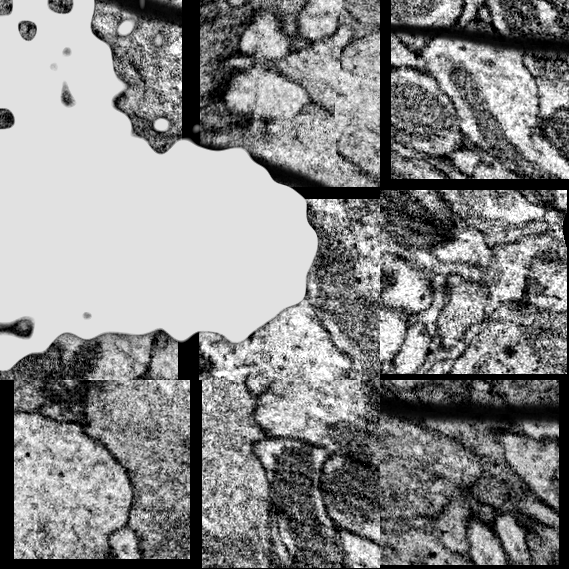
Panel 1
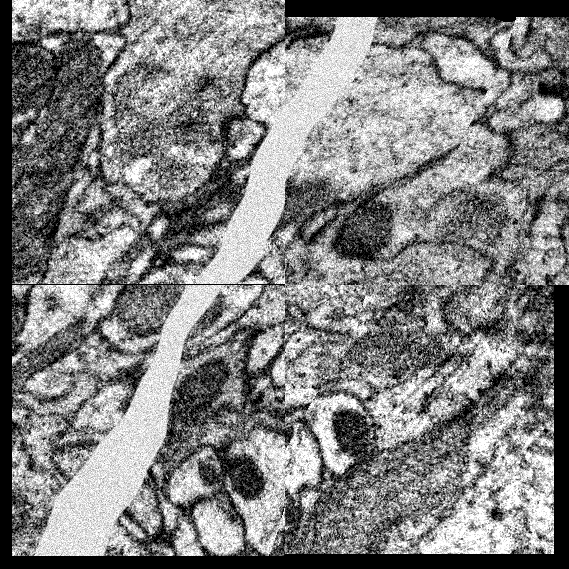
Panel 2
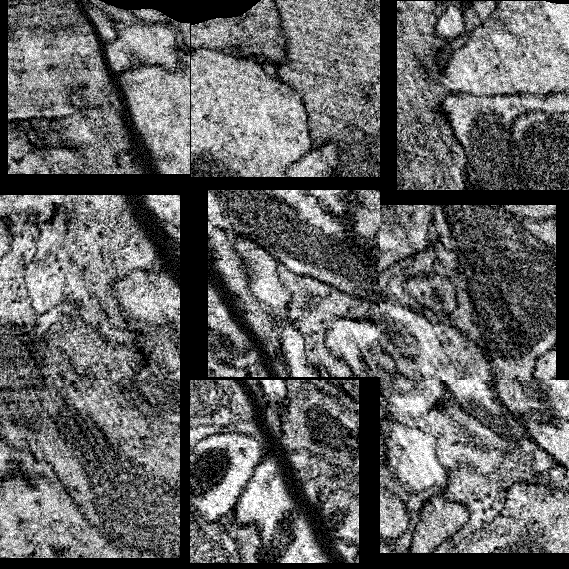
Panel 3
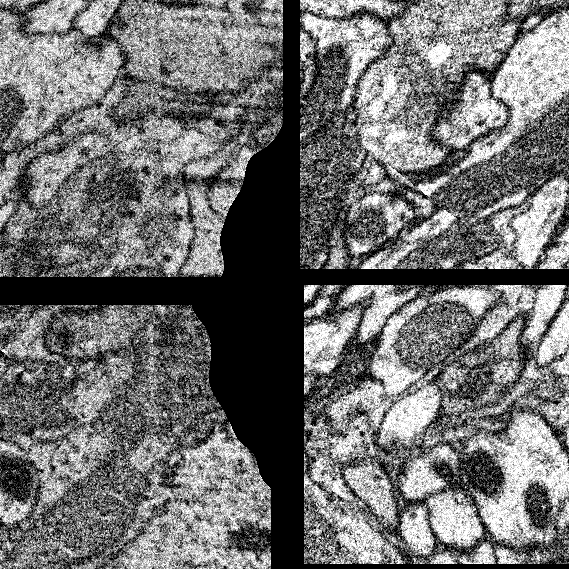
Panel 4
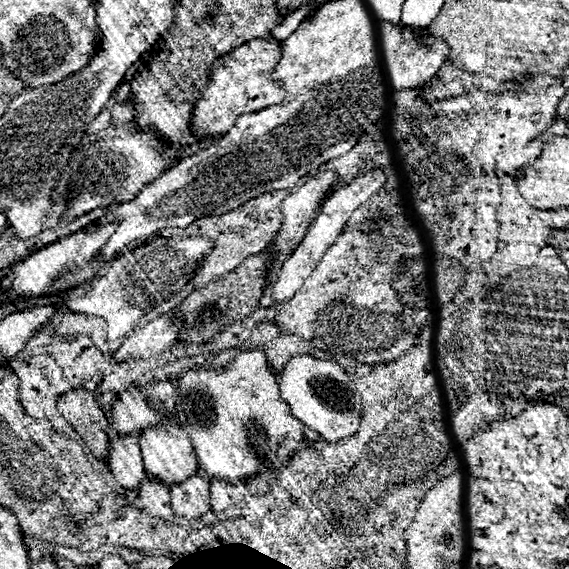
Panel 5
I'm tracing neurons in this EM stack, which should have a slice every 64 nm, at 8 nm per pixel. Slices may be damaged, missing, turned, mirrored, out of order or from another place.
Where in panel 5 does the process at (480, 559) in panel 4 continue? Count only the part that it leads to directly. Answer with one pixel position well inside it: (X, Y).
(190, 500)

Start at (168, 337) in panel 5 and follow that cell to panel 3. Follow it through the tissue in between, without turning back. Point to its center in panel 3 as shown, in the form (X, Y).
(411, 454)

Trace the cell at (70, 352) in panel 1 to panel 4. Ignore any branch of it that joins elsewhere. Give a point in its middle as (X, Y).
(519, 476)

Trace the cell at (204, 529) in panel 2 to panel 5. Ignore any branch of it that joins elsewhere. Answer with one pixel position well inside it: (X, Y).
(167, 450)

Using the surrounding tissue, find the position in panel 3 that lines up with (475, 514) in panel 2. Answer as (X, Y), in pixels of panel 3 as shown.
(82, 553)

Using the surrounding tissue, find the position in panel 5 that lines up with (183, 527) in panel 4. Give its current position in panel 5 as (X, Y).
(476, 469)

